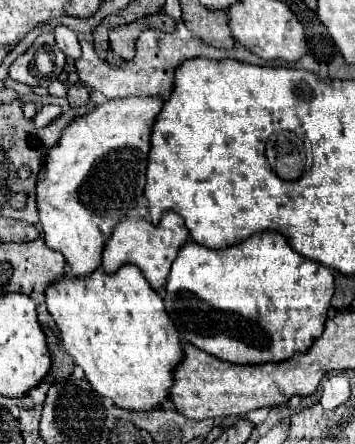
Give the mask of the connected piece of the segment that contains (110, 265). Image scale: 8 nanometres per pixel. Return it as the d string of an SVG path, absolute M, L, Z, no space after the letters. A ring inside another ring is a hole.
M169 212L157 228L147 222L145 218L125 218L119 222L119 226L113 230L113 236L109 238L105 250L103 250L103 270L107 274L115 274L123 264L135 264L141 268L143 276L151 284L153 290L161 290L167 282L169 270L173 260L177 258L181 246L189 240L189 230L183 222L183 218L175 212ZM169 218L169 220L167 220ZM169 222L169 226L167 226Z

